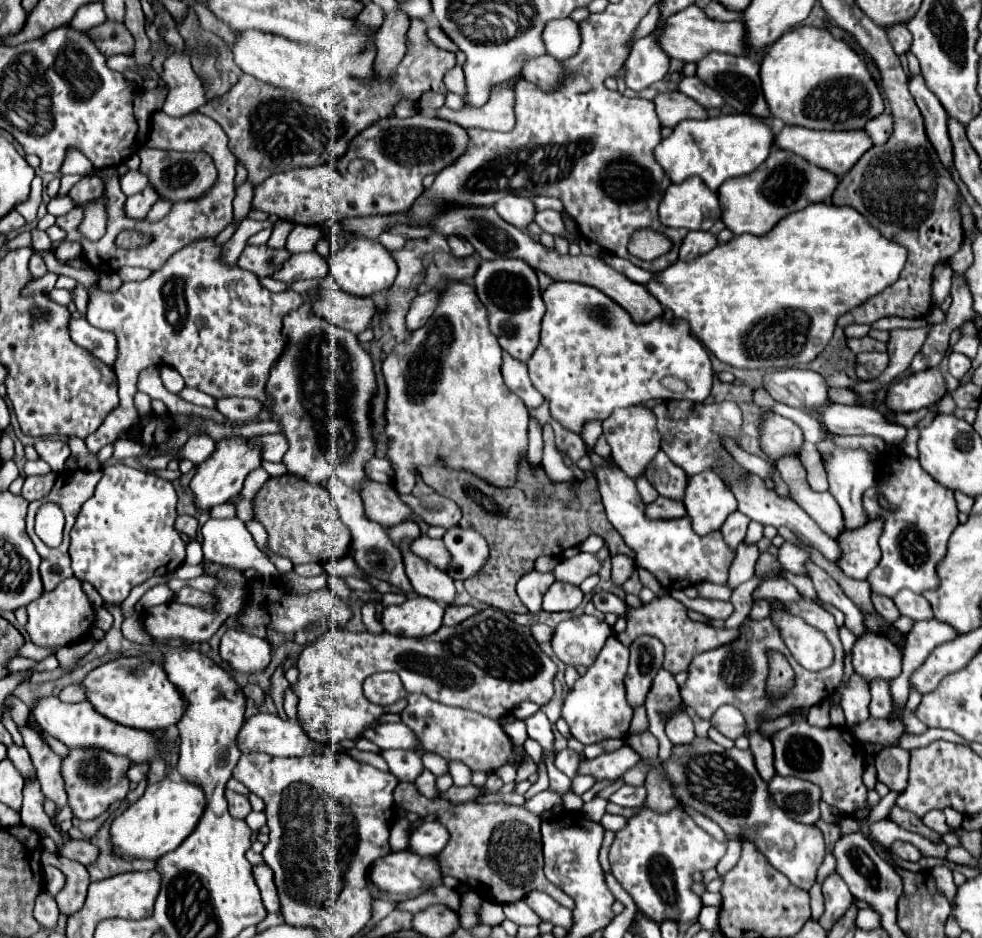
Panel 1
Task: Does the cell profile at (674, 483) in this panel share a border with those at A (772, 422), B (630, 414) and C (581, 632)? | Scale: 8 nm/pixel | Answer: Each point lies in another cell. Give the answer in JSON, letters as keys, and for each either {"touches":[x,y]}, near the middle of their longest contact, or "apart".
{"A":"apart","B":{"touches":[650,461]},"C":"apart"}

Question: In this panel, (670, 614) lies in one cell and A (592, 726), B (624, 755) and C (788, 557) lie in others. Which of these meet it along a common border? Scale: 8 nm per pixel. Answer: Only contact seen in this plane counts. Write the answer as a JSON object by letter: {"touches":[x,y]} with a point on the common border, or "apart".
{"A":{"touches":[620,642]},"B":"apart","C":"apart"}

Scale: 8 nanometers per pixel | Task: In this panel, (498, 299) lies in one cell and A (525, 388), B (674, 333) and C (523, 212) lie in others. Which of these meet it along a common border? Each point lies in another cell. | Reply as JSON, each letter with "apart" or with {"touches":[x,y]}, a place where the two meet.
{"A":{"touches":[514,358]},"B":{"touches":[539,327]},"C":"apart"}

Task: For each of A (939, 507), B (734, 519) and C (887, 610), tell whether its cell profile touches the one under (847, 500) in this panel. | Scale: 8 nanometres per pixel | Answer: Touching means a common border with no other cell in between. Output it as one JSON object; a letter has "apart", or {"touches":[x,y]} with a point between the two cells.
{"A":{"touches":[864,492]},"B":"apart","C":"apart"}

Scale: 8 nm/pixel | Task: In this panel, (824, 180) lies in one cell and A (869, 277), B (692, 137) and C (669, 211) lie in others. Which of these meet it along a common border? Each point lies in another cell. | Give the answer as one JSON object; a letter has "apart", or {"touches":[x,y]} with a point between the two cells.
{"A":{"touches":[781,219]},"B":{"touches":[747,173]},"C":{"touches":[719,205]}}

